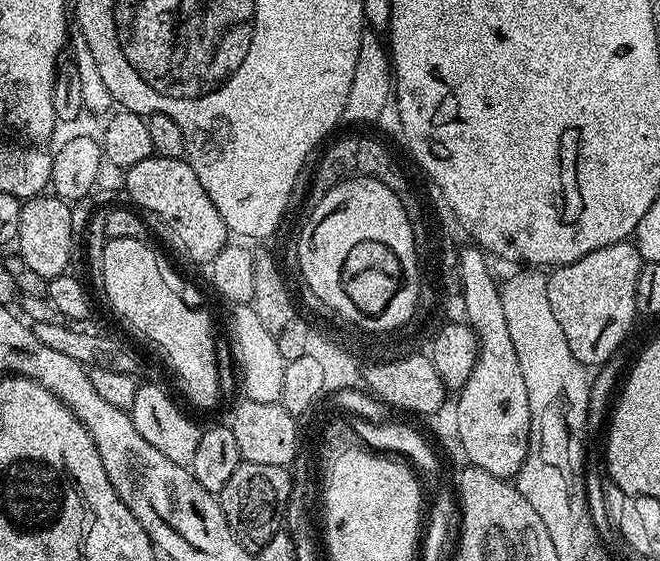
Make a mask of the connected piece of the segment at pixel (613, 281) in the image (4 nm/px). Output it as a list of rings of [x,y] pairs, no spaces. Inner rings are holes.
[[[621,242],[594,250],[573,264],[561,264],[548,276],[550,310],[554,310],[554,318],[558,318],[558,326],[562,326],[578,362],[601,366],[621,351],[620,343],[638,320],[636,291],[641,267],[635,243]]]

